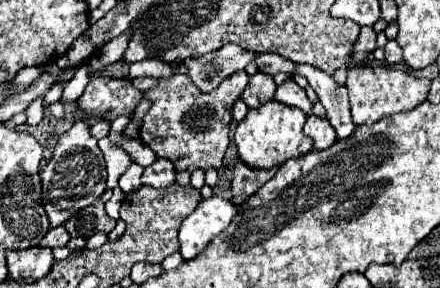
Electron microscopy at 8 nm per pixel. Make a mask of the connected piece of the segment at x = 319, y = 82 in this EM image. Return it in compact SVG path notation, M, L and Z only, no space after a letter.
M295 64L293 74L307 78L309 86L317 92L319 102L325 106L327 118L331 120L331 126L335 128L337 138L347 138L355 130L355 124L349 114L347 88L339 86L331 76L327 76L325 72L309 64Z

